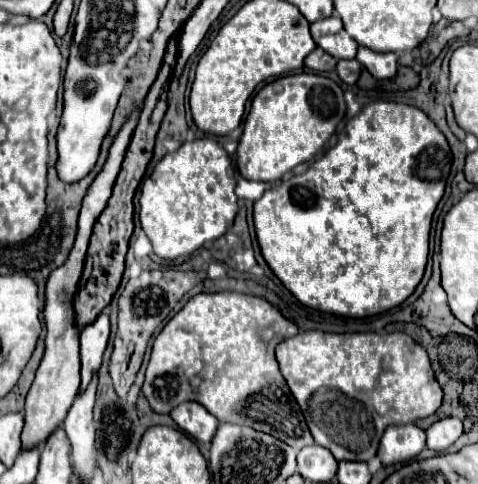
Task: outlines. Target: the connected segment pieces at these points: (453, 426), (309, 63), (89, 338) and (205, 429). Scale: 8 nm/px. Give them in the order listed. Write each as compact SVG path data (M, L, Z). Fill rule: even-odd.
M458 418L436 420L428 430L428 448L434 452L448 450L462 436L462 422Z
M314 48L306 60L304 60L304 66L310 68L312 72L330 72L336 68L336 58L332 58L330 54L326 54L322 48Z
M100 314L92 324L84 326L80 330L80 360L82 360L80 392L84 392L84 388L88 388L88 384L92 382L92 376L100 368L108 336L110 336L108 314Z
M196 402L178 404L170 412L170 416L186 434L190 434L200 442L210 442L218 426L218 420L202 404Z

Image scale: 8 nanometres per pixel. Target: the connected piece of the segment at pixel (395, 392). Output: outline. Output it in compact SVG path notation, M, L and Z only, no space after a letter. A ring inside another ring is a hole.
M308 330L280 342L276 358L316 444L328 448L336 460L368 462L376 456L380 438L388 426L426 418L442 404L442 388L434 378L426 350L404 332L340 334Z

